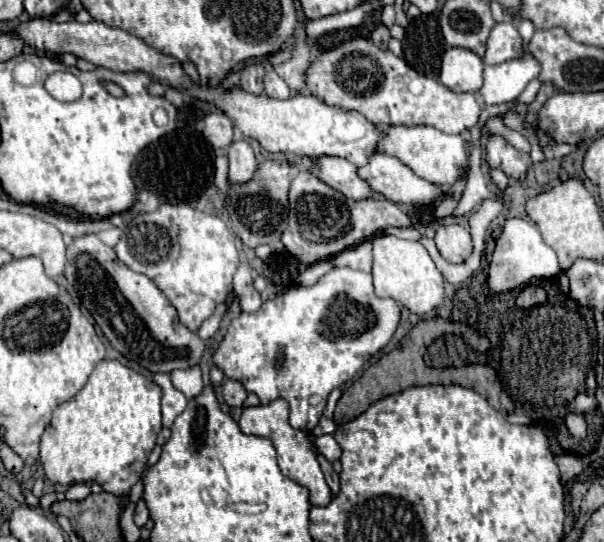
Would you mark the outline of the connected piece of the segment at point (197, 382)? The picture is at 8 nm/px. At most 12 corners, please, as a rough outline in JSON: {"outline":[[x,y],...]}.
{"outline":[[198,366],[174,370],[172,384],[190,400],[202,392]]}

